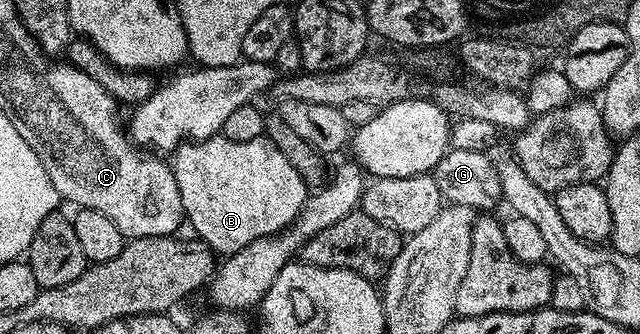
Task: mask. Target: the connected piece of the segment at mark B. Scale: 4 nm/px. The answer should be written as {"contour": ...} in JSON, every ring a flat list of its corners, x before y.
{"contour":[[221,135,208,137,203,141,187,140,173,150,172,168,176,175,176,187,180,191,185,220,198,232,195,233,197,240,218,255,235,253,256,239,281,233,294,222,308,196,308,186,302,181,296,167,292,167,283,152,265,136,248,139,248,143,236,143]]}

